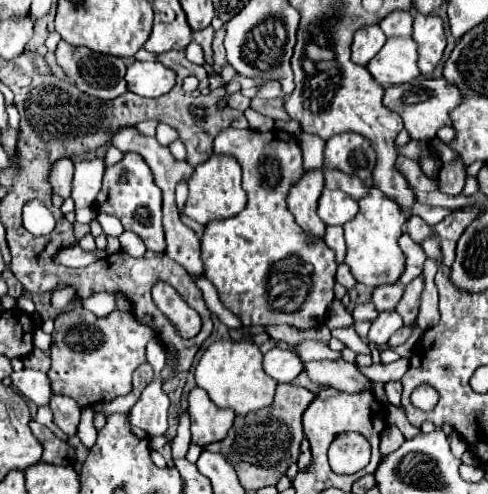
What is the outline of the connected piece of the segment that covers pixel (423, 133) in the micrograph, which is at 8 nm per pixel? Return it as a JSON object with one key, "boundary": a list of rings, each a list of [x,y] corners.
{"boundary":[[[417,77],[409,83],[403,83],[403,85],[391,85],[385,89],[385,95],[383,95],[383,105],[395,113],[399,113],[403,117],[403,123],[405,123],[405,129],[409,133],[411,140],[407,145],[397,147],[398,156],[405,156],[415,161],[419,158],[421,149],[425,148],[427,139],[433,139],[437,129],[441,129],[443,125],[449,125],[449,111],[453,107],[457,107],[461,101],[461,95],[459,95],[459,89],[451,83],[447,83],[443,77],[441,79],[429,79],[429,77]]]}

